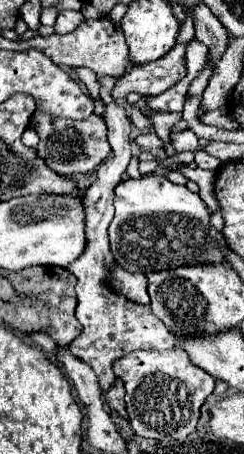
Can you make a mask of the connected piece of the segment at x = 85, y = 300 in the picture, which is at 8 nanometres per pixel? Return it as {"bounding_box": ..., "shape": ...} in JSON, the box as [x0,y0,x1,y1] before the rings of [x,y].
{"bounding_box":[67,77,175,393],"shape":[[[105,77],[99,79],[101,83],[101,101],[107,105],[105,113],[105,123],[109,127],[109,143],[113,147],[113,153],[109,159],[105,159],[99,169],[97,169],[97,179],[95,183],[85,191],[85,205],[87,205],[87,221],[85,221],[85,233],[87,233],[87,247],[83,255],[71,263],[67,269],[77,277],[77,319],[83,325],[83,333],[69,345],[69,351],[89,363],[93,371],[99,377],[99,385],[103,393],[107,393],[115,381],[113,373],[113,361],[125,357],[125,353],[135,350],[166,350],[175,347],[175,337],[169,333],[169,329],[163,325],[159,317],[153,315],[149,305],[135,303],[115,291],[109,281],[111,281],[111,269],[115,267],[115,257],[109,249],[109,237],[107,237],[107,227],[113,219],[113,189],[119,185],[121,175],[125,173],[129,161],[131,161],[131,147],[129,147],[129,131],[131,131],[131,121],[127,119],[123,107],[119,107],[111,99],[111,87],[115,85],[115,79]]]}

